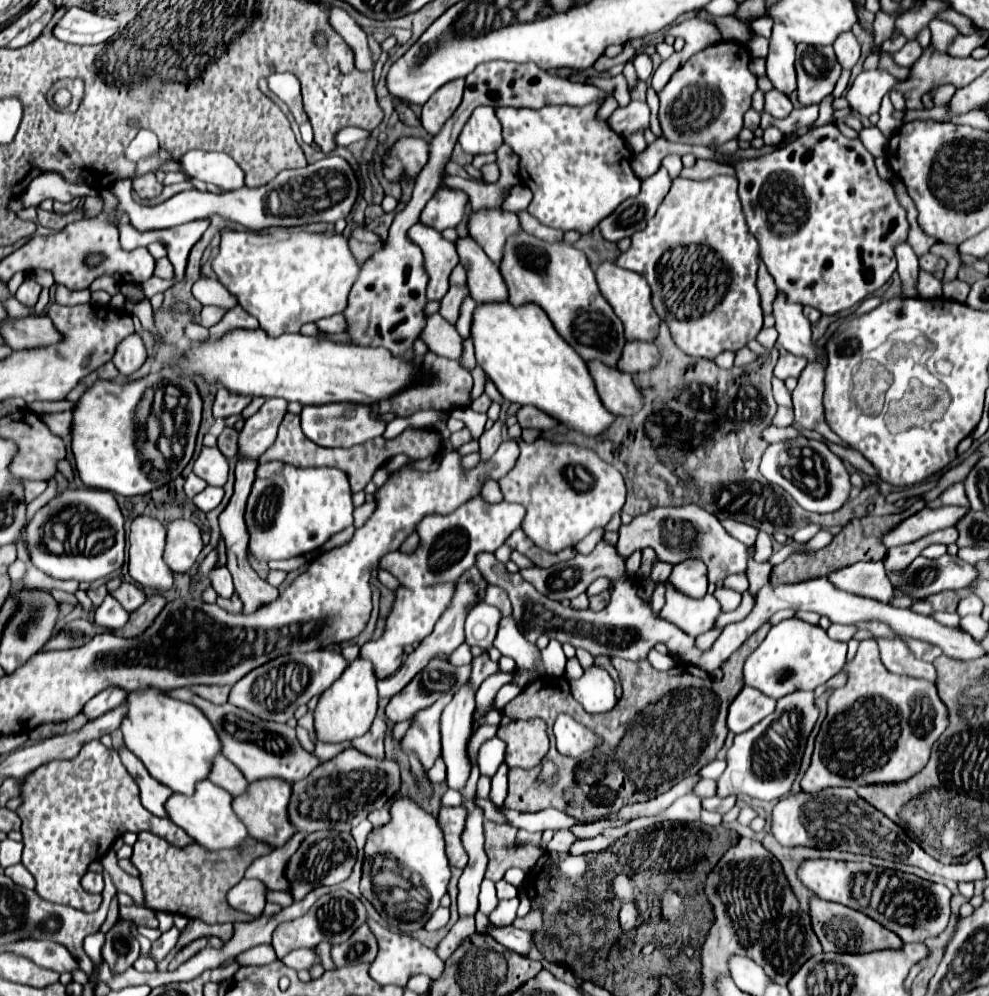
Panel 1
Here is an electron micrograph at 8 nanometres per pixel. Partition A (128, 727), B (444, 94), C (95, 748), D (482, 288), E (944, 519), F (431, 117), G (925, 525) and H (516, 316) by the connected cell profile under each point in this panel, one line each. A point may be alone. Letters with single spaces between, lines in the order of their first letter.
A
B F
C
D
E G
H

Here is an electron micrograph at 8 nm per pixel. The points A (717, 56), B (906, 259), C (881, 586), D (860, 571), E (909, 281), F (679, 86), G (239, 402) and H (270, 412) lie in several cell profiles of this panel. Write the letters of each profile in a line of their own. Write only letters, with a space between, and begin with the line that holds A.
A F
B E
C D
G
H

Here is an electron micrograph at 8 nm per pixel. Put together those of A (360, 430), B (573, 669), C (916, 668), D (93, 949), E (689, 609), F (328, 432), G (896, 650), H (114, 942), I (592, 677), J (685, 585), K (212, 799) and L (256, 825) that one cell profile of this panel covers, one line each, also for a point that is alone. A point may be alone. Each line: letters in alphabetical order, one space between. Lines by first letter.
A F
B
C G
D
E
H
I
J
K
L

